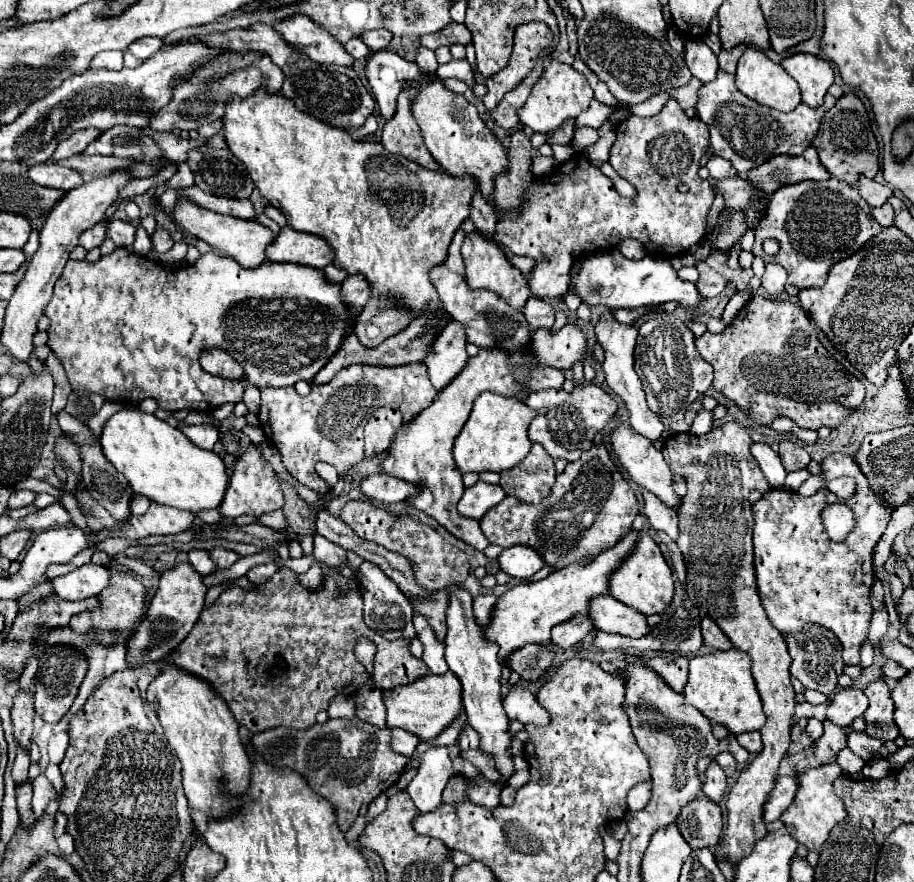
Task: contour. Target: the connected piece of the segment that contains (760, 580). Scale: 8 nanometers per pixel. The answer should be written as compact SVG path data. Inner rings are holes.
M832 453L822 461L824 479L836 477L852 477L856 481L856 493L848 501L838 501L826 487L820 489L812 497L802 497L790 489L770 489L762 495L760 501L752 505L754 515L754 571L756 571L756 585L762 607L776 629L782 633L792 633L802 629L806 623L818 623L828 627L838 635L844 645L844 663L858 665L860 663L860 643L868 635L870 619L872 619L872 605L870 605L870 587L874 583L874 567L872 567L872 551L876 541L882 537L888 521L890 521L890 505L886 501L878 501L874 491L870 489L864 473L860 471L858 463L842 453ZM832 503L844 503L854 513L854 529L842 543L834 543L828 539L824 525L822 525L822 509Z

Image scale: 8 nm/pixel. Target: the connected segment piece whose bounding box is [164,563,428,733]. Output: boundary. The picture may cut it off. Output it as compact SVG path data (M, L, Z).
M342 563L338 569L330 569L332 575L324 577L324 583L314 591L298 585L296 573L288 567L280 567L272 579L256 585L256 589L252 591L244 591L232 585L210 607L202 611L184 643L164 661L178 665L180 669L210 683L214 687L214 693L226 701L240 727L246 727L250 733L260 733L280 725L294 729L312 727L316 723L316 713L326 711L334 695L354 695L360 685L368 681L364 665L354 655L354 645L360 637L366 637L376 645L372 679L378 689L406 685L428 675L426 663L410 653L408 639L388 641L366 627L362 619L362 597L356 579L342 577L340 571L344 569L344 565L346 563Z

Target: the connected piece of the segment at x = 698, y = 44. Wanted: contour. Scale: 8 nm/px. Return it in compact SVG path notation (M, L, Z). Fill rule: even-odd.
M700 39L686 41L684 59L686 59L686 65L690 67L690 73L696 79L700 79L702 83L708 83L708 81L712 81L716 77L718 59L704 41L700 41Z

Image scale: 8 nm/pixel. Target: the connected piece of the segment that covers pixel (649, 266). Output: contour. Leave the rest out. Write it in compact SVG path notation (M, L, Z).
M610 249L604 253L594 253L580 261L578 273L570 279L570 291L582 299L588 307L608 307L608 309L620 309L620 307L642 307L642 305L656 305L656 303L668 303L678 301L684 307L698 307L702 297L696 291L696 285L690 281L678 279L676 271L672 269L668 259L662 257L650 257L646 255L640 261L626 259L618 249Z

